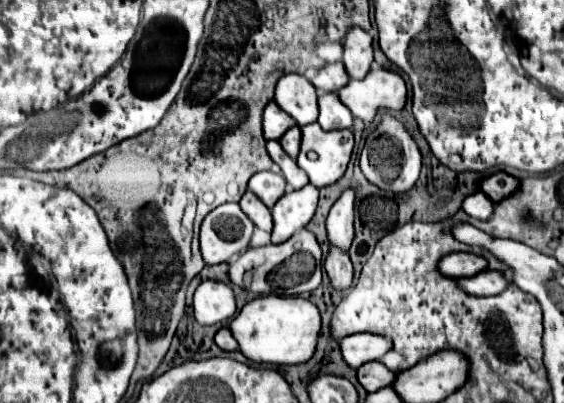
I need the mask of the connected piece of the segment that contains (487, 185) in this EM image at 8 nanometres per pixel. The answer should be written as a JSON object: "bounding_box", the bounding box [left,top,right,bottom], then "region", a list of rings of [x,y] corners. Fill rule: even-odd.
{"bounding_box":[479,171,519,203],"region":[[[497,171],[497,173],[481,179],[479,187],[481,187],[481,191],[483,191],[493,203],[499,203],[501,199],[505,199],[507,195],[511,195],[513,191],[517,191],[519,181],[517,181],[515,177],[511,177],[511,175],[507,175],[507,173],[503,173],[503,171]]]}

